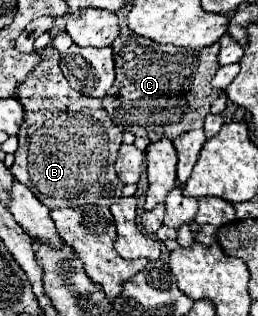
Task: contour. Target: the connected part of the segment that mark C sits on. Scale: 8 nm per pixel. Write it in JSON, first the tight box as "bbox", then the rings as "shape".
{"bbox":[102,34,220,142],"shape":[[[120,34],[112,44],[116,80],[102,100],[108,116],[122,132],[132,132],[152,142],[162,138],[176,140],[184,132],[202,128],[210,104],[220,96],[210,86],[218,70],[218,50],[220,44],[216,42],[192,54],[182,54],[174,46],[162,46],[144,36]]]}

